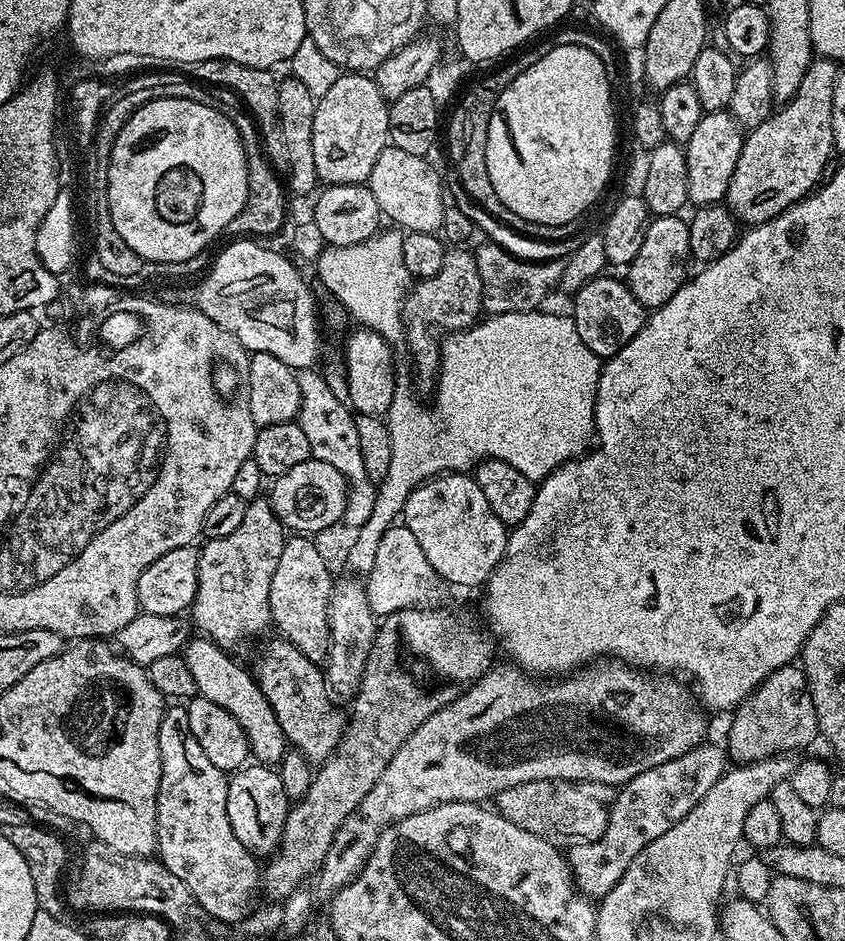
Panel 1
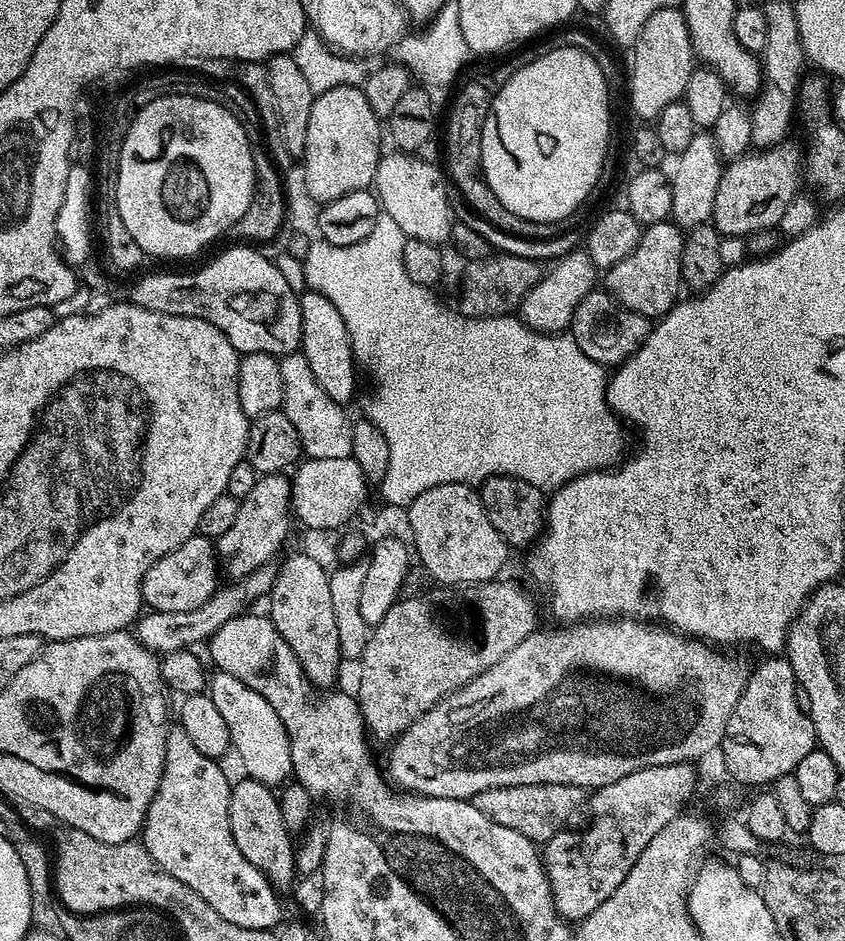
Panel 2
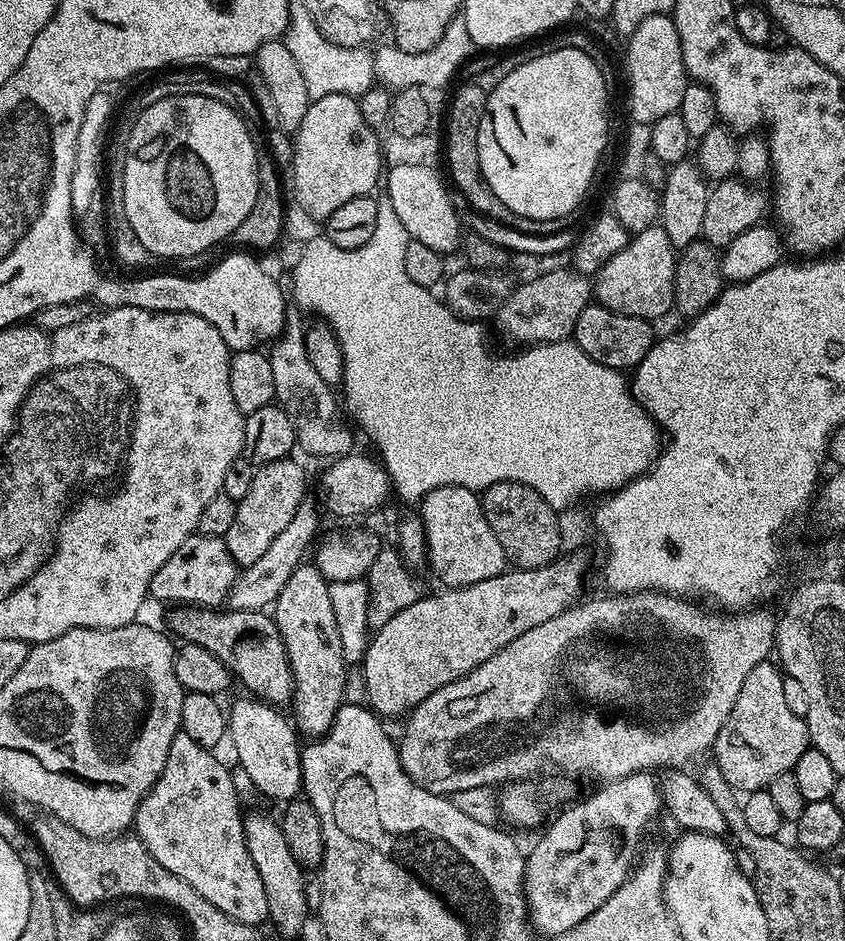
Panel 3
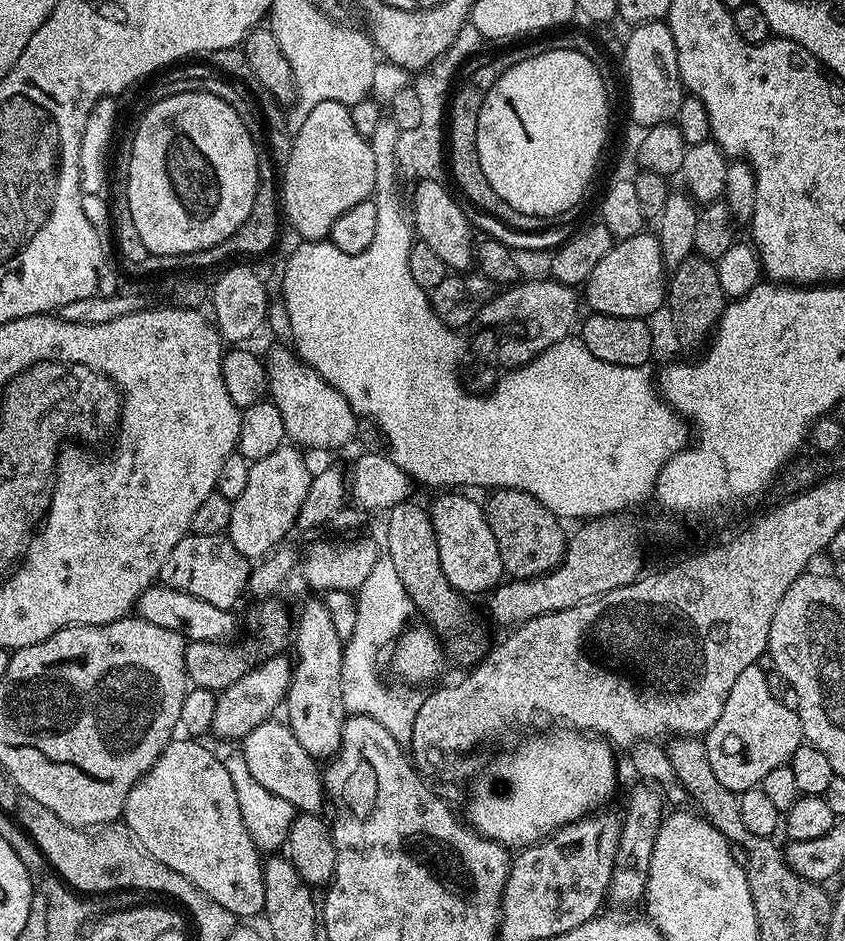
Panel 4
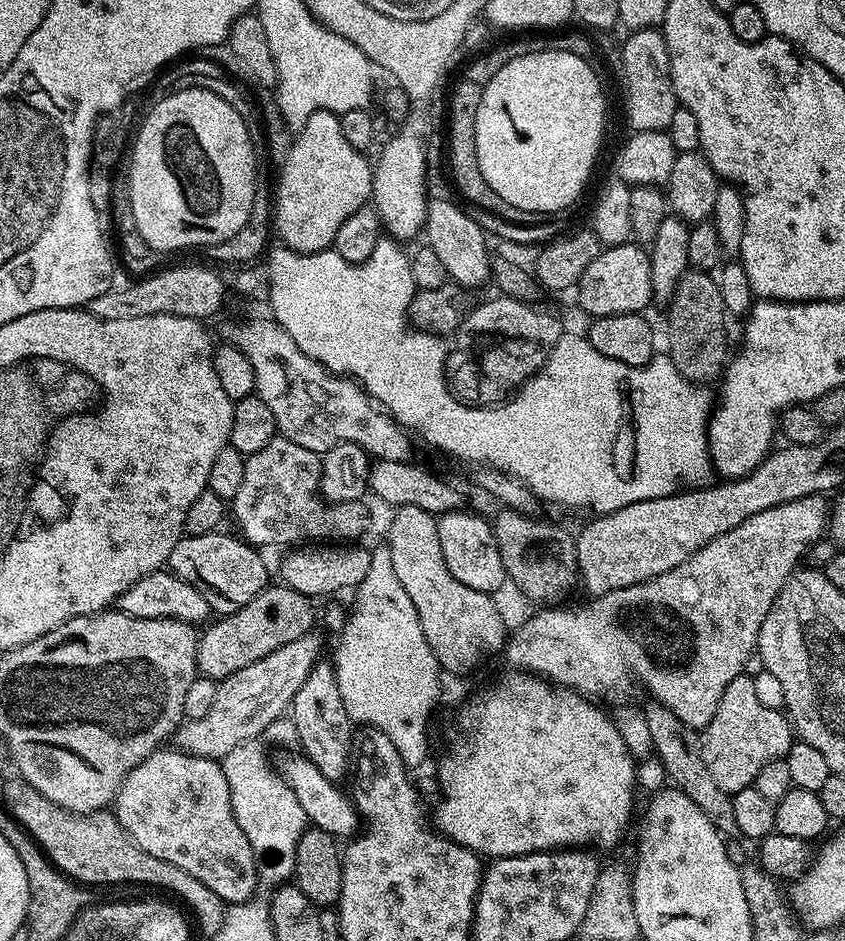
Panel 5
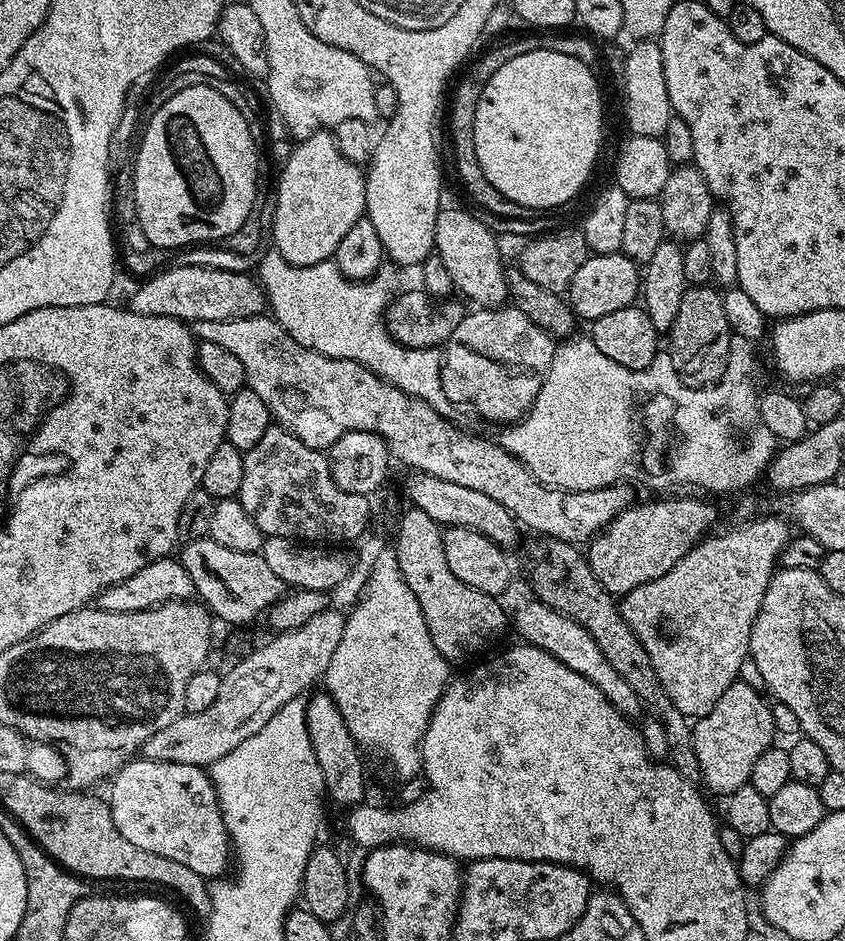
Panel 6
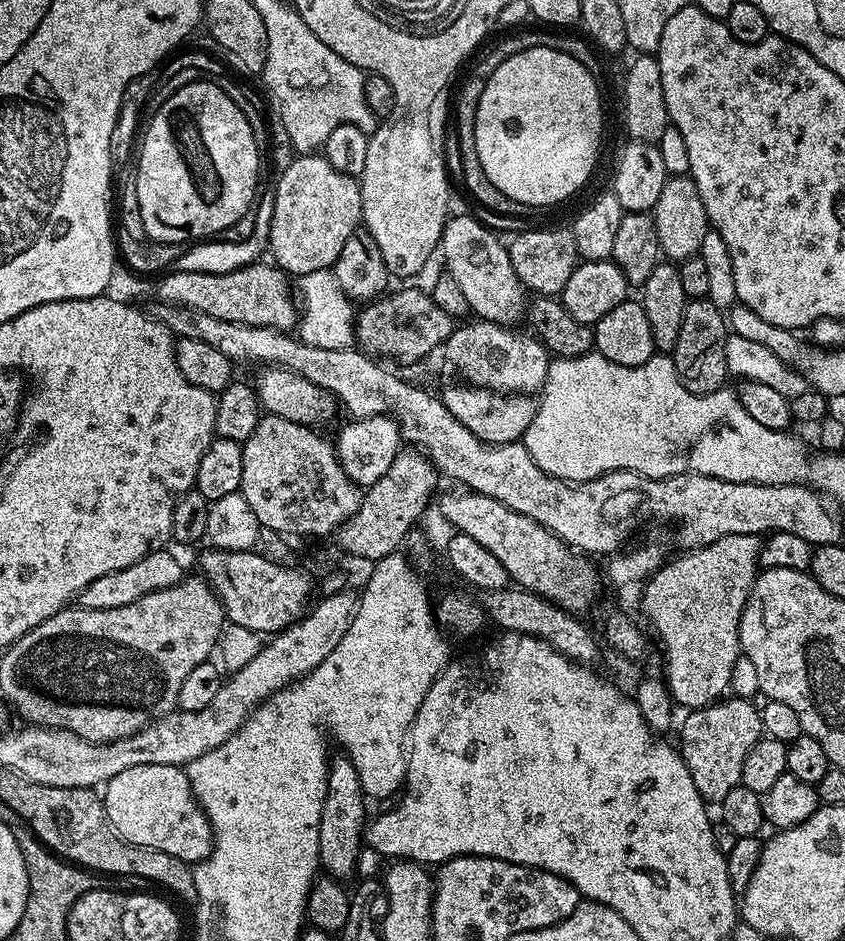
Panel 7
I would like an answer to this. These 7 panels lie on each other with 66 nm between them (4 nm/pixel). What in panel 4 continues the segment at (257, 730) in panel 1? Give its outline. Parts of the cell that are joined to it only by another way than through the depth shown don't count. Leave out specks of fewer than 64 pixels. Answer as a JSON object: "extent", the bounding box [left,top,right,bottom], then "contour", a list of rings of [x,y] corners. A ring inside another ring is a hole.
{"extent":[242,722,326,813],"contour":[[[265,722],[254,726],[250,734],[242,737],[242,755],[250,774],[260,786],[266,786],[266,790],[270,790],[272,794],[286,798],[286,802],[290,802],[300,812],[319,813],[320,807],[325,807],[326,797],[322,772],[317,761],[310,754],[306,754],[306,750],[302,750],[302,745],[298,743],[298,738],[294,738],[287,723],[272,723]]]}

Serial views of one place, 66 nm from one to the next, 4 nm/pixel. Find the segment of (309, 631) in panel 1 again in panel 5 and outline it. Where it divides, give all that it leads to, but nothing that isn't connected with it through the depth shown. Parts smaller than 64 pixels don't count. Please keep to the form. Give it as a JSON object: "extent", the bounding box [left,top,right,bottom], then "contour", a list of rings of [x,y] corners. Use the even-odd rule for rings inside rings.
{"extent":[290,662,354,782],"contour":[[[317,662],[306,674],[306,682],[298,686],[290,705],[290,719],[296,727],[296,740],[299,751],[308,757],[325,778],[340,782],[344,775],[349,775],[354,760],[354,722],[346,714],[342,694],[338,694],[338,678],[331,663]]]}

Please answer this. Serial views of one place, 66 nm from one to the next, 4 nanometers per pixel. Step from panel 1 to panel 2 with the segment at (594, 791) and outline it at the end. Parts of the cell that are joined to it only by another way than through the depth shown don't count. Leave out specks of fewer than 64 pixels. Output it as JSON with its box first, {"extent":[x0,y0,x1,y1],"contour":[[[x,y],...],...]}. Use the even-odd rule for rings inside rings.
{"extent":[470,784,576,846],"contour":[[[527,784],[526,786],[502,786],[494,790],[482,790],[482,794],[472,797],[470,802],[478,810],[482,810],[482,814],[486,814],[490,822],[498,822],[498,826],[518,830],[518,834],[530,838],[533,844],[543,846],[550,838],[554,838],[554,834],[565,831],[571,825],[568,823],[571,822],[572,815],[576,812],[576,800],[572,796],[575,796],[573,789],[567,784]]]}

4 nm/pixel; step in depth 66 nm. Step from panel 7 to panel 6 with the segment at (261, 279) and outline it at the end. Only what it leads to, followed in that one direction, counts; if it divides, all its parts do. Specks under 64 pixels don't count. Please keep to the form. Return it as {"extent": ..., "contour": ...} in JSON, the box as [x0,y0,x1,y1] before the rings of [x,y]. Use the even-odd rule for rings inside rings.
{"extent":[126,265,266,320],"contour":[[[202,265],[165,267],[141,279],[137,292],[126,302],[127,307],[147,316],[173,316],[175,320],[225,320],[261,315],[266,308],[266,293],[257,277],[248,272],[227,272]]]}

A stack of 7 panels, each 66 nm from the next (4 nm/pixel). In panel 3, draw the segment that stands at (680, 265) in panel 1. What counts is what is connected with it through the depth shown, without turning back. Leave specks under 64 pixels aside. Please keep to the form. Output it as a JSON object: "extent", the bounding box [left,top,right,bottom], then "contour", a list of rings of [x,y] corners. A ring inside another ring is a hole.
{"extent":[594,226,678,322],"contour":[[[653,226],[635,233],[628,245],[610,262],[601,266],[594,277],[594,300],[603,308],[614,310],[623,316],[642,318],[656,322],[674,308],[674,282],[676,281],[676,257],[678,250],[666,238],[666,230]]]}

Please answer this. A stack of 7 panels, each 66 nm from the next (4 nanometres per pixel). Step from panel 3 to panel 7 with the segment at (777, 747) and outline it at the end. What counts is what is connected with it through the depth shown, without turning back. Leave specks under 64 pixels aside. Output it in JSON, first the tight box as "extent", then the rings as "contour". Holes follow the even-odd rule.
{"extent":[678,699,766,806],"contour":[[[721,699],[715,704],[708,705],[707,708],[691,709],[685,715],[688,717],[680,728],[680,744],[678,743],[680,756],[690,770],[690,778],[694,778],[694,786],[698,794],[712,806],[720,805],[726,798],[726,794],[730,794],[730,790],[734,790],[741,784],[742,764],[746,762],[746,756],[750,754],[750,750],[754,750],[754,746],[766,732],[759,710],[750,701],[728,699]]]}

